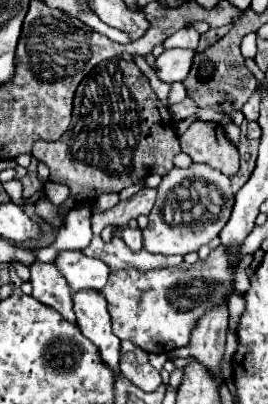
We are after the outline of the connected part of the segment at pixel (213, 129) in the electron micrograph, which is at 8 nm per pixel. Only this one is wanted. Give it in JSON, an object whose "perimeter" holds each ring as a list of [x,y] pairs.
{"perimeter":[[[194,121],[180,137],[180,145],[194,163],[206,163],[228,177],[238,173],[238,149],[228,141],[224,127],[218,123]]]}

